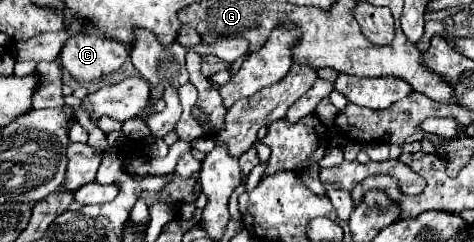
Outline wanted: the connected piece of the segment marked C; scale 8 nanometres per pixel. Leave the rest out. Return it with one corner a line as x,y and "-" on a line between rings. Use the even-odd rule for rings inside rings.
75,35
61,49
61,65
77,83
89,83
117,71
127,55
127,47
119,41
99,35

